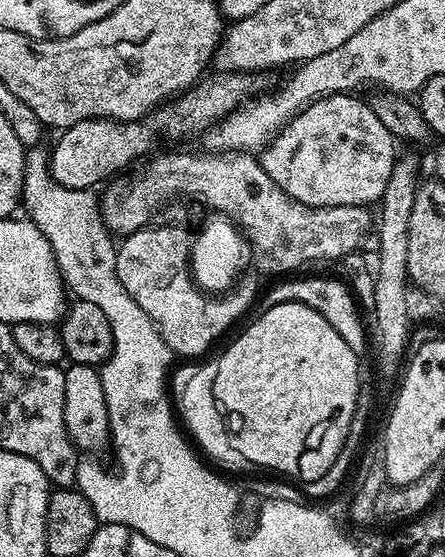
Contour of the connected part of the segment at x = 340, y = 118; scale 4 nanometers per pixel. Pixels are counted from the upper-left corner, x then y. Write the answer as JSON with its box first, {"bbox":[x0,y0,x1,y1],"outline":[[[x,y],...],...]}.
{"bbox":[260,93,395,207],"outline":[[[353,93],[325,95],[311,105],[307,105],[291,122],[282,127],[281,132],[268,147],[260,152],[263,169],[295,201],[308,207],[338,207],[339,205],[373,205],[381,199],[391,177],[395,152],[393,135],[375,117],[368,102]]]}

